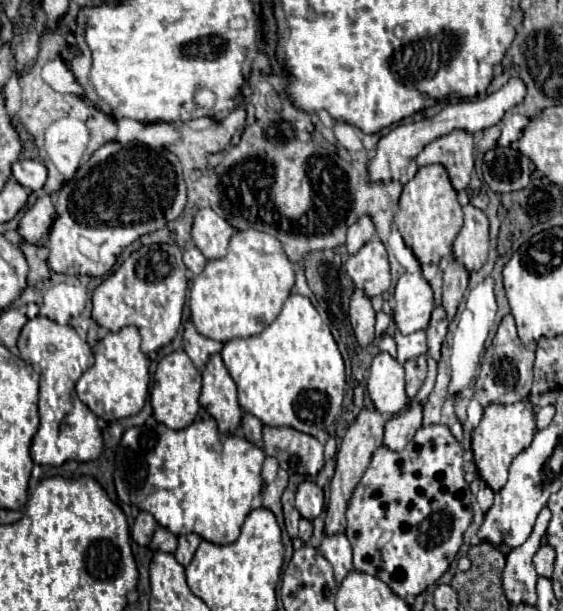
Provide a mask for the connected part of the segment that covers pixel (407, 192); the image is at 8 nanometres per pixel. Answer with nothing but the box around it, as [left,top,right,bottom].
[394,165,462,265]

